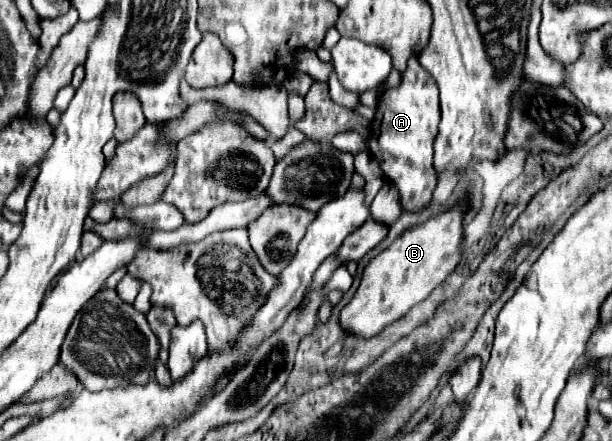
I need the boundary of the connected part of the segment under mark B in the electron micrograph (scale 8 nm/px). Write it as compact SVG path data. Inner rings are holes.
M468 201L448 213L440 213L422 225L404 231L388 249L376 255L362 273L360 287L352 301L342 309L340 323L356 337L374 337L384 327L406 315L416 303L424 301L440 283L444 283L462 259L464 225L462 217L468 211Z

